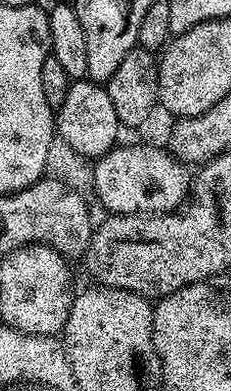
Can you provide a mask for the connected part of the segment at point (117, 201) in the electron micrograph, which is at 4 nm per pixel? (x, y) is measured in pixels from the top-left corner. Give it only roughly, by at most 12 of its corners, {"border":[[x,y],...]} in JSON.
{"border":[[115,145],[94,166],[112,214],[169,214],[189,199],[187,163]]}

